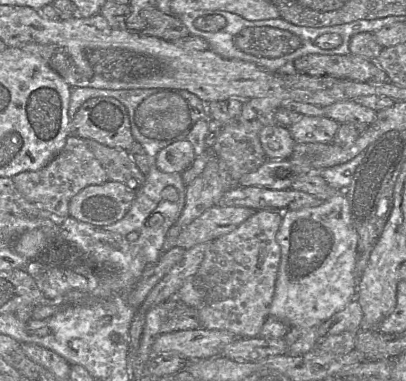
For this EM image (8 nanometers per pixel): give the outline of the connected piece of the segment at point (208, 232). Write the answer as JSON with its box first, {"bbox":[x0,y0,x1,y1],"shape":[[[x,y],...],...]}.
{"bbox":[175,206,256,250],"shape":[[[214,206],[186,226],[175,242],[176,247],[188,250],[235,230],[256,211],[241,206]]]}

